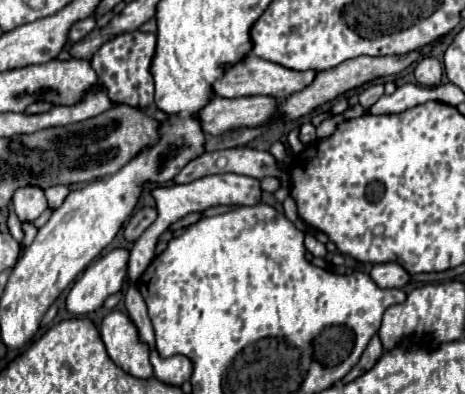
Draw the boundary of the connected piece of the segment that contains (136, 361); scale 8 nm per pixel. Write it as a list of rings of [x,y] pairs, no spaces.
[[[110,311],[100,325],[100,335],[110,359],[120,369],[124,369],[132,377],[152,377],[152,363],[148,359],[150,349],[140,341],[136,325],[132,325],[132,319],[128,315]]]

